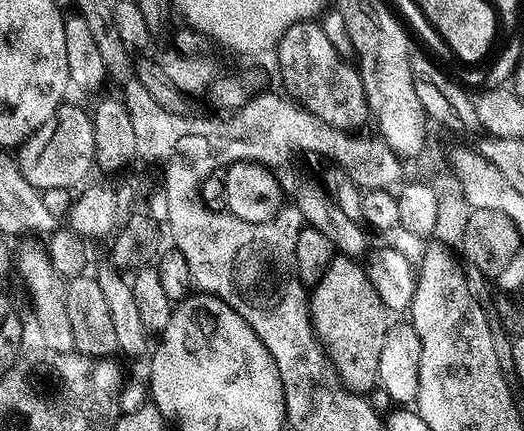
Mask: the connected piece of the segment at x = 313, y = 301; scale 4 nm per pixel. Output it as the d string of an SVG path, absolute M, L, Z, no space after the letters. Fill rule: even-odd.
M336 254L329 262L321 282L314 284L309 303L315 337L340 384L352 394L370 393L370 388L375 388L378 381L378 358L389 325L389 313L377 290L373 290L373 282L369 282L366 269L356 259L346 254Z

